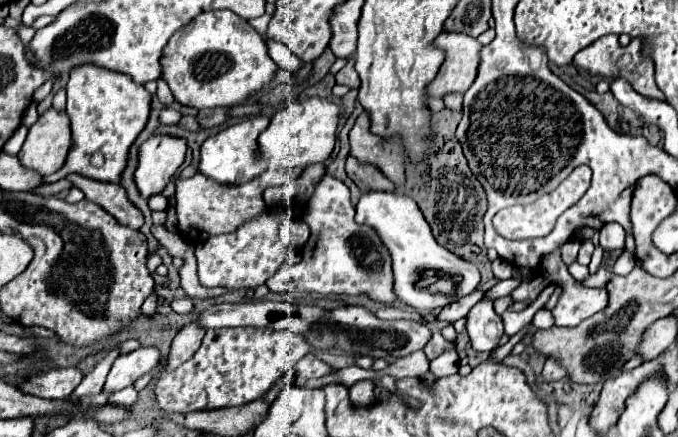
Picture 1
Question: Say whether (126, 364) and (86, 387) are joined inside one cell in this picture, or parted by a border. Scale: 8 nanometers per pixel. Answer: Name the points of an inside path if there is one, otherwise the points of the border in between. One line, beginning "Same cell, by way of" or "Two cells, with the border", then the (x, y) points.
Two cells, with the border (104, 390), (107, 375), (109, 374), (111, 367), (113, 366), (114, 360), (117, 359), (119, 355), (121, 355)

